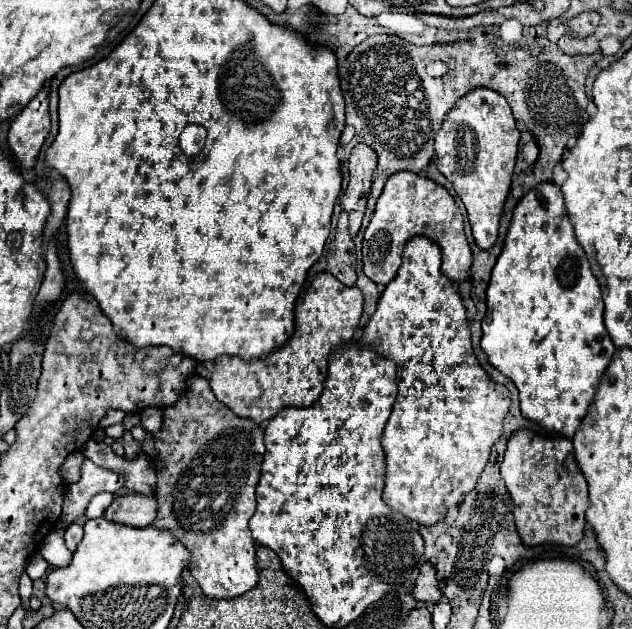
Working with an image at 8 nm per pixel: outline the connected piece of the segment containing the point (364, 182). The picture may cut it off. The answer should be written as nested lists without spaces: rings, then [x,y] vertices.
[[[357,144],[349,158],[349,184],[341,198],[341,206],[349,214],[351,236],[355,236],[361,228],[375,166],[377,166],[375,150],[371,150],[371,146],[367,144]]]

